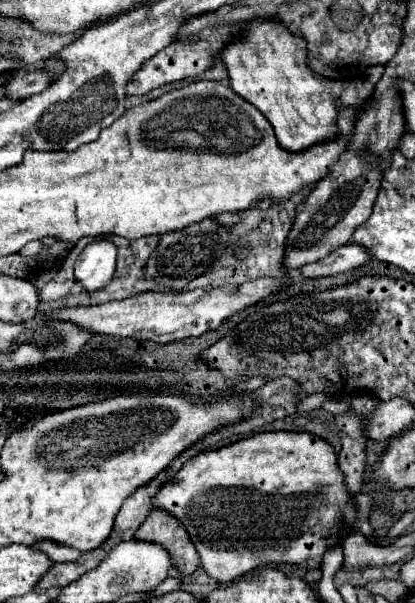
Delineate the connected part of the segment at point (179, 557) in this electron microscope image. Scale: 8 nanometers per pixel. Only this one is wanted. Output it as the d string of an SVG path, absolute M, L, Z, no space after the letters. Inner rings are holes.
M152 510L148 514L144 524L134 534L134 540L154 542L166 548L174 562L174 568L182 576L190 576L200 566L196 548L192 546L182 524L178 524L176 518L172 518L170 514L164 514L162 510Z

